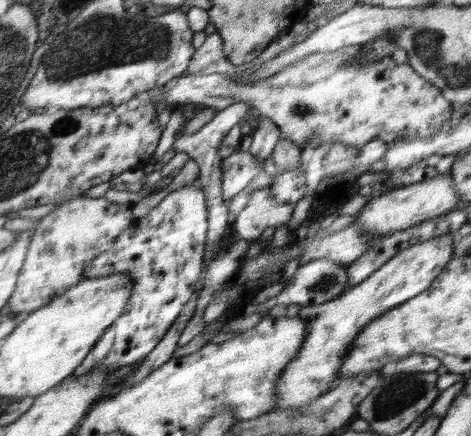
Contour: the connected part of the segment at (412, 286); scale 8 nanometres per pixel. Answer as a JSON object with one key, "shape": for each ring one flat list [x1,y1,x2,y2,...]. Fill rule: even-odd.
{"shape":[[451,233,417,243,397,253,367,279,340,296,316,306,302,306,298,316,308,317,308,321,312,321,311,327,299,356,285,365,287,371,280,377,279,403,274,411,303,409,335,387,341,364,360,331,376,317,423,293,449,263,455,247]]}

